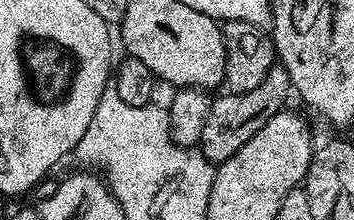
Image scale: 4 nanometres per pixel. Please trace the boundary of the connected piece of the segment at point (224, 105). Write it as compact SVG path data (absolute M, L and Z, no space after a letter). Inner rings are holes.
M276 63L269 75L261 79L261 87L244 93L224 92L223 97L216 96L209 107L209 119L205 119L205 131L201 131L199 140L203 158L212 163L222 163L241 151L241 147L245 147L245 143L249 143L249 139L253 139L253 135L257 135L257 131L261 131L261 127L273 119L273 115L284 112L286 105L283 104L292 93L289 75L281 64Z

